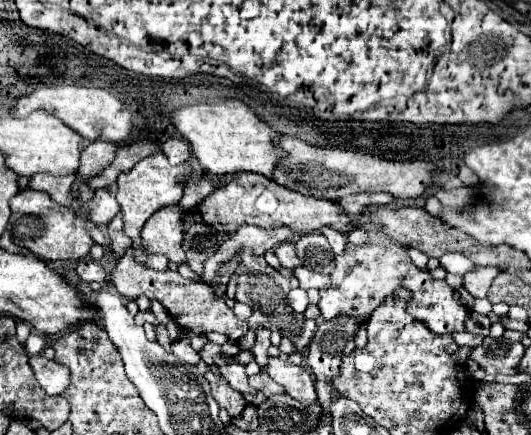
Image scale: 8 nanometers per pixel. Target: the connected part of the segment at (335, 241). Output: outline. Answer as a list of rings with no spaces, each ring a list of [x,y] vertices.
[[[322,228],[320,230],[326,238],[328,238],[328,242],[330,242],[330,246],[332,246],[332,250],[336,252],[336,254],[342,254],[344,252],[344,246],[346,246],[346,234],[342,234],[342,232],[338,232],[338,230],[334,230],[334,228]]]

